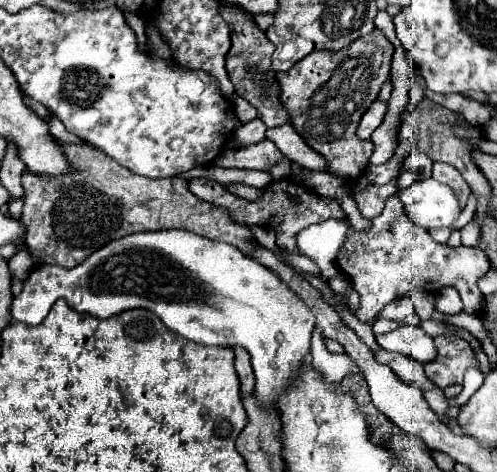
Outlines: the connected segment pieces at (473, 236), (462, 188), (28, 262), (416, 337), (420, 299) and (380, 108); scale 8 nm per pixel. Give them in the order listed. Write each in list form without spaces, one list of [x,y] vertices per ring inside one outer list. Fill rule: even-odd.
[[[474,218],[470,224],[466,224],[466,226],[460,230],[460,234],[462,234],[462,244],[464,244],[464,246],[476,246],[478,240],[480,240],[480,230],[478,230],[478,226],[476,226],[476,218]]]
[[[436,162],[432,176],[434,176],[438,182],[450,186],[450,188],[458,194],[458,198],[460,198],[460,208],[466,206],[466,198],[470,196],[470,188],[466,186],[466,180],[458,174],[456,168],[452,168],[452,166],[442,166],[442,164]]]
[[[24,248],[24,250],[20,250],[16,256],[12,256],[12,258],[8,260],[8,264],[10,264],[12,276],[14,276],[16,280],[22,280],[22,282],[28,278],[28,274],[30,274],[32,268],[34,268],[34,262],[32,262],[32,256],[30,256],[28,248]]]
[[[398,326],[392,332],[378,334],[376,342],[388,352],[398,352],[410,356],[422,364],[434,358],[434,340],[420,326]]]
[[[416,292],[416,294],[408,294],[408,298],[414,302],[416,314],[420,316],[420,320],[432,318],[432,312],[435,309],[435,295],[433,293]]]
[[[374,100],[372,106],[370,106],[370,108],[366,110],[366,114],[362,116],[360,126],[358,126],[358,130],[356,130],[356,136],[358,136],[360,140],[370,140],[370,134],[382,124],[384,116],[386,116],[386,104]]]

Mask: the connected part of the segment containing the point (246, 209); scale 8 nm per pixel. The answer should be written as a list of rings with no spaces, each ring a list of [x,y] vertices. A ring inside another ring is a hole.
[[[194,178],[194,180],[188,180],[188,188],[192,190],[194,196],[206,200],[206,202],[212,202],[212,204],[218,204],[222,208],[226,208],[230,212],[230,216],[242,224],[258,224],[258,226],[266,226],[276,232],[276,244],[284,250],[288,250],[290,254],[300,254],[298,246],[296,246],[296,236],[300,230],[308,228],[310,224],[320,224],[328,218],[348,218],[340,206],[340,202],[336,198],[330,198],[330,196],[320,196],[308,188],[302,188],[302,186],[296,186],[294,182],[288,182],[288,178],[284,180],[276,180],[276,182],[270,182],[268,186],[262,188],[262,198],[256,200],[256,202],[248,202],[248,200],[242,200],[242,198],[236,198],[234,194],[230,194],[222,184],[214,182],[214,180],[204,180],[204,178]]]

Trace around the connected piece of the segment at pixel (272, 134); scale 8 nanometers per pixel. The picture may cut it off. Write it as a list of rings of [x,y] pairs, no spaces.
[[[284,124],[284,126],[278,126],[278,128],[270,128],[266,130],[266,138],[272,140],[276,144],[276,148],[292,162],[308,168],[308,170],[322,170],[322,172],[328,172],[328,166],[326,166],[326,160],[312,152],[310,146],[306,146],[306,142],[302,142],[302,138],[298,138],[294,126],[290,124]]]

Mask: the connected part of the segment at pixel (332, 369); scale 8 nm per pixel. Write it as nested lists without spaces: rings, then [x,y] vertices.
[[[318,328],[312,334],[312,352],[310,354],[312,354],[314,366],[322,372],[322,378],[326,382],[338,382],[344,376],[348,376],[350,372],[356,372],[364,380],[362,368],[352,358],[348,358],[348,354],[332,354],[326,350],[324,336]]]

